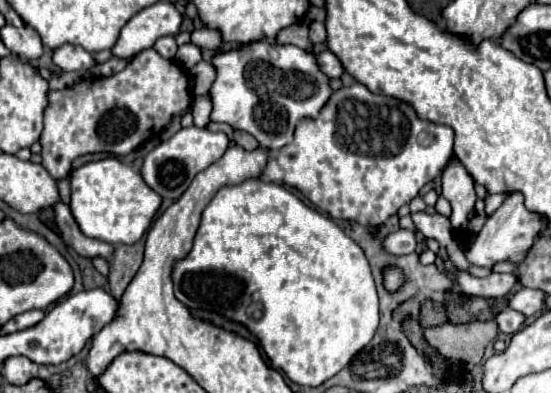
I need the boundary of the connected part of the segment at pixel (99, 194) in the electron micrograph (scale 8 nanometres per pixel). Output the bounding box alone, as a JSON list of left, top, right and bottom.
[70,157,162,245]

